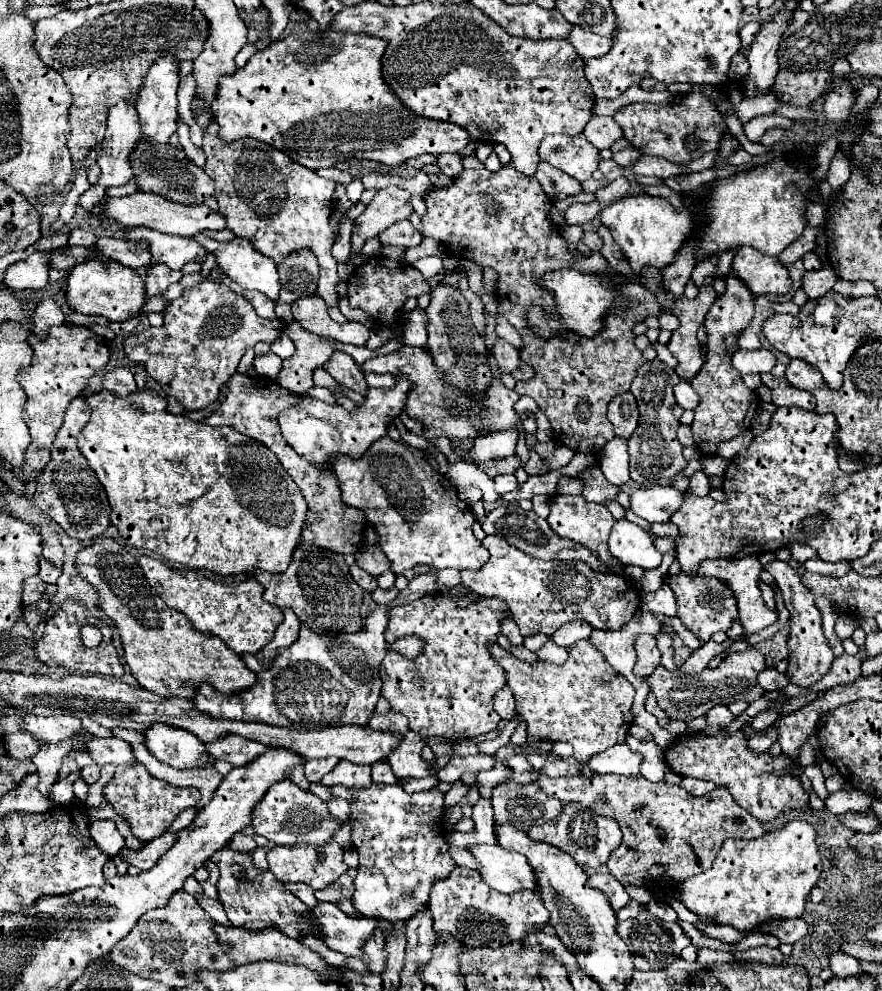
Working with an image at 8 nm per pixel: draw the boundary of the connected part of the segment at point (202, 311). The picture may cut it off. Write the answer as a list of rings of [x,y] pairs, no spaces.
[[[206,280],[168,304],[162,328],[150,326],[140,334],[130,334],[124,340],[124,352],[132,362],[142,364],[150,378],[184,408],[206,410],[220,400],[220,390],[236,372],[244,350],[256,342],[272,344],[283,328],[278,319],[260,318],[252,304],[226,284]]]

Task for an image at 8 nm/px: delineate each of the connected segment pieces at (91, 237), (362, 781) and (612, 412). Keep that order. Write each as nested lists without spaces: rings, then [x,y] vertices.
[[[76,228],[70,232],[70,240],[68,244],[70,246],[84,246],[84,248],[92,248],[96,244],[96,234],[88,232],[88,230],[82,230],[82,228]]]
[[[342,760],[332,772],[328,772],[322,778],[322,784],[326,788],[332,788],[336,784],[342,784],[346,788],[368,788],[372,784],[370,768],[366,768],[362,764],[350,764],[350,762]]]
[[[624,392],[616,396],[608,404],[608,420],[614,426],[614,434],[622,438],[630,438],[638,426],[638,408],[632,392]]]

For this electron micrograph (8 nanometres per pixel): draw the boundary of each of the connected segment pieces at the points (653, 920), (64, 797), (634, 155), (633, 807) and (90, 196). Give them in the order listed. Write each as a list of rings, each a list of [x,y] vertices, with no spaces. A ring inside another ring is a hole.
[[[648,910],[640,912],[636,918],[630,918],[626,922],[618,922],[616,932],[628,944],[628,948],[634,956],[636,970],[650,970],[652,968],[650,960],[676,960],[676,958],[680,958],[680,952],[686,946],[690,946],[690,938],[682,932],[682,928],[678,924],[664,922],[656,916],[652,916]]]
[[[80,770],[67,778],[57,781],[51,792],[51,800],[62,805],[70,804],[74,799],[73,784],[80,778]]]
[[[630,147],[615,153],[613,159],[623,168],[627,168],[632,166],[641,156],[642,154],[639,150]]]
[[[592,774],[590,776],[564,776],[564,778],[550,778],[550,776],[540,776],[536,780],[540,784],[540,788],[552,796],[562,800],[564,804],[568,802],[580,802],[586,808],[590,808],[592,812],[600,814],[600,816],[610,816],[620,824],[620,830],[624,834],[624,844],[614,850],[606,866],[610,870],[612,876],[616,876],[616,880],[620,880],[624,886],[646,886],[646,888],[654,888],[654,886],[666,886],[666,888],[674,888],[678,884],[682,884],[686,878],[708,870],[718,854],[718,850],[722,848],[722,842],[728,838],[760,838],[766,834],[766,830],[762,828],[762,824],[750,816],[744,808],[740,808],[730,792],[726,788],[716,788],[706,796],[690,796],[688,792],[684,792],[680,786],[674,784],[666,784],[666,782],[648,782],[644,776],[618,776],[618,774]],[[652,866],[662,866],[662,874],[658,878],[650,876],[650,868]]]
[[[116,104],[116,106],[112,106],[110,112],[108,112],[108,128],[106,128],[106,136],[104,136],[104,142],[102,142],[100,158],[98,158],[98,166],[100,166],[102,174],[100,174],[98,182],[92,184],[78,200],[78,204],[84,210],[90,212],[106,196],[106,190],[110,186],[122,186],[134,176],[134,172],[130,168],[130,162],[128,162],[128,156],[136,148],[138,140],[140,140],[140,128],[138,128],[138,114],[134,112],[134,106],[132,104]]]

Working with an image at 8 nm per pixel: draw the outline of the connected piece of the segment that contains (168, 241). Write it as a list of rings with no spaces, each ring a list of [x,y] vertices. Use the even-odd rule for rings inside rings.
[[[126,228],[126,240],[146,242],[152,254],[152,264],[166,264],[172,270],[180,270],[186,262],[200,262],[206,260],[206,250],[192,238],[162,234],[150,228]]]

